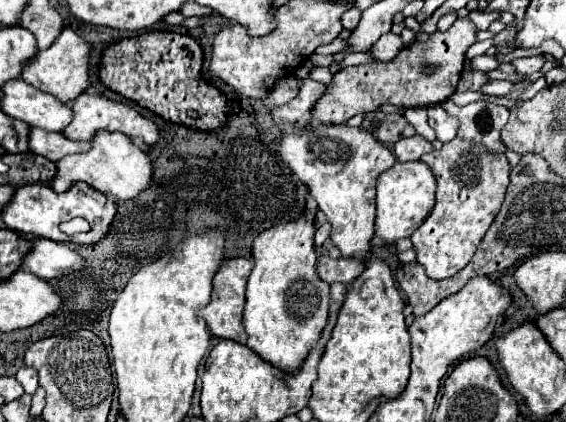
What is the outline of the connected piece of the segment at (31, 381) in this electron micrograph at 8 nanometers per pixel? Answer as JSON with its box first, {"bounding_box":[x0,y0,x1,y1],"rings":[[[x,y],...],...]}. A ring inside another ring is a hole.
{"bounding_box":[16,366,38,394],"rings":[[[22,366],[16,372],[16,380],[24,386],[24,392],[28,392],[28,394],[34,394],[34,390],[38,388],[38,372],[34,368]]]}

